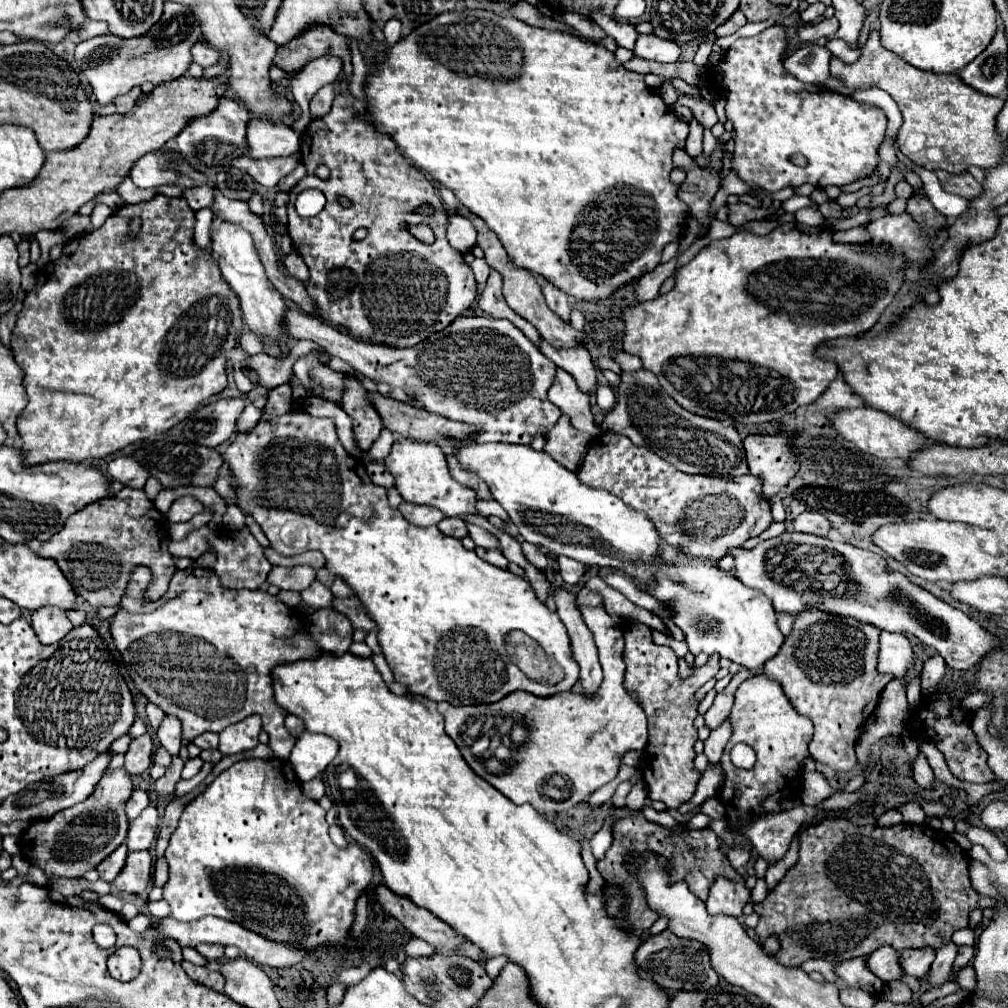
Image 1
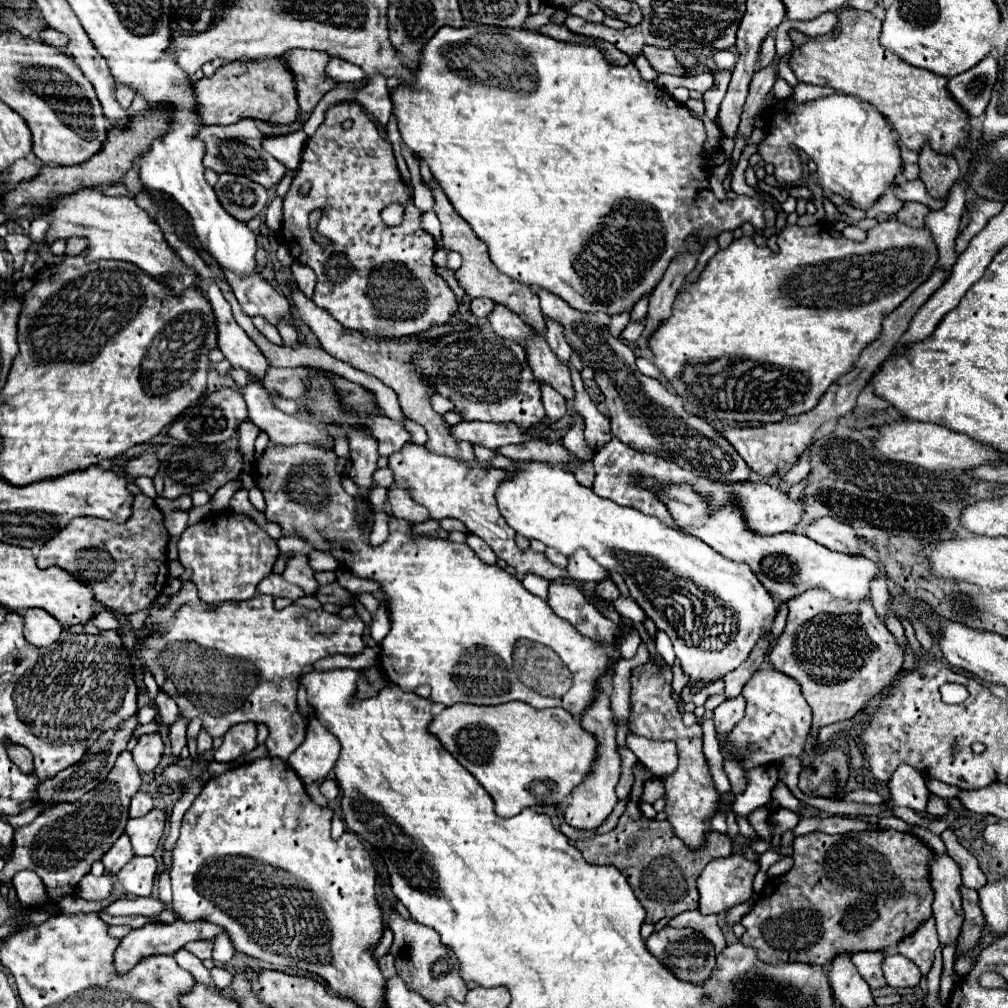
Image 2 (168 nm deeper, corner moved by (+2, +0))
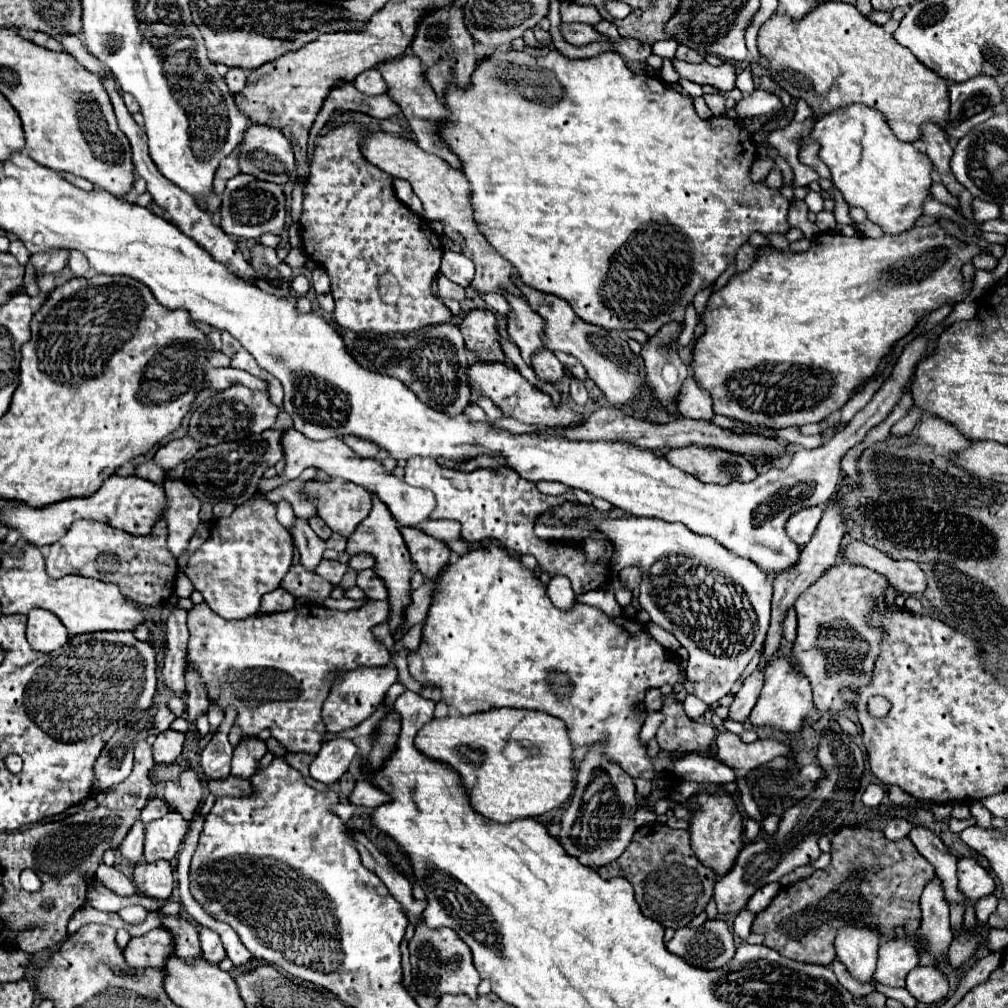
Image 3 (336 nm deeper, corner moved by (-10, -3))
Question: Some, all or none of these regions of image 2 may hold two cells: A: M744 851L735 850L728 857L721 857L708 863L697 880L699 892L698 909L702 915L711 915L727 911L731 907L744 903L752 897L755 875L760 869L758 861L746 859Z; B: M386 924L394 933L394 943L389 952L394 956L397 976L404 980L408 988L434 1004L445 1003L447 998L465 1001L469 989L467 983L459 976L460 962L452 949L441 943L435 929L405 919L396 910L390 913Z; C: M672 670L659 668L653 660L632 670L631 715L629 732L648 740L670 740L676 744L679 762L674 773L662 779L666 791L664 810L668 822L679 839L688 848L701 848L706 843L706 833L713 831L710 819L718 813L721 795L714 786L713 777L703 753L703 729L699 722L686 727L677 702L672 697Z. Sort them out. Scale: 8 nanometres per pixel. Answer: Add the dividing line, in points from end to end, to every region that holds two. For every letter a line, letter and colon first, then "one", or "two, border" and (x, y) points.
A: one
B: one
C: one

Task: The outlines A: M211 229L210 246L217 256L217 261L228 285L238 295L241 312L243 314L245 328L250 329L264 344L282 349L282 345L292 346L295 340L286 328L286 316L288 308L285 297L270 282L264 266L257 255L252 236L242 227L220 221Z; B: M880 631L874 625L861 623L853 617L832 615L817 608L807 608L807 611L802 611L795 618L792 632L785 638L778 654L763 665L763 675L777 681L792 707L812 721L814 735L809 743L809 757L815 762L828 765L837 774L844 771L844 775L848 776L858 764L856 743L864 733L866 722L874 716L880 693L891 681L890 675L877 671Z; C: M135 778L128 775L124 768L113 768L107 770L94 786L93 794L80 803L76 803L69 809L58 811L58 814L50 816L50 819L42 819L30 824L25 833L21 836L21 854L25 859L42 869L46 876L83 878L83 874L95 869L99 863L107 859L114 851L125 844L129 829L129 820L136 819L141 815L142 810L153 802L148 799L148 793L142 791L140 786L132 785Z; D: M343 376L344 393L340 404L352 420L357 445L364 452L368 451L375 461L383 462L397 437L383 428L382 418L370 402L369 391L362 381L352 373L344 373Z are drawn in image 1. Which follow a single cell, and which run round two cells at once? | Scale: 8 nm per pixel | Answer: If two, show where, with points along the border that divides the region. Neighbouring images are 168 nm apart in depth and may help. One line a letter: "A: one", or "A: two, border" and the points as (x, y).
A: one
B: one
C: two, border (137, 786), (124, 803), (125, 815), (129, 819)
D: two, border (383, 428), (374, 440), (368, 451)

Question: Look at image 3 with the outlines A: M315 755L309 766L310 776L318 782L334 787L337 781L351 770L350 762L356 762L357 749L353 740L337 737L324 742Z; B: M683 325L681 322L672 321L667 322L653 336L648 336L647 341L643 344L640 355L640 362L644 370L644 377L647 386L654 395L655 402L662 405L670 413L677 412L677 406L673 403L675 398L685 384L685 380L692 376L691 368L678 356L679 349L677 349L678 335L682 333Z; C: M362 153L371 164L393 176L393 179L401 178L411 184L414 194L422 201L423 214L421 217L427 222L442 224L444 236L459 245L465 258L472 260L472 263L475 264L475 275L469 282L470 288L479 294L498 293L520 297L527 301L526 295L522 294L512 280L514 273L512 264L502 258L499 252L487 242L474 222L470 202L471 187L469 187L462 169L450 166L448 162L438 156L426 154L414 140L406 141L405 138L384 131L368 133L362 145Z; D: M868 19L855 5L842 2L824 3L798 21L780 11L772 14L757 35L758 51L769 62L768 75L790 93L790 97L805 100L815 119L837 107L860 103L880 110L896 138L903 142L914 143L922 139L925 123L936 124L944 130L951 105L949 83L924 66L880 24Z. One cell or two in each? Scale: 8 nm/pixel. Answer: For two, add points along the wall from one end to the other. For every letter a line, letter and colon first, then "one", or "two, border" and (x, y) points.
A: one
B: one
C: one
D: one

